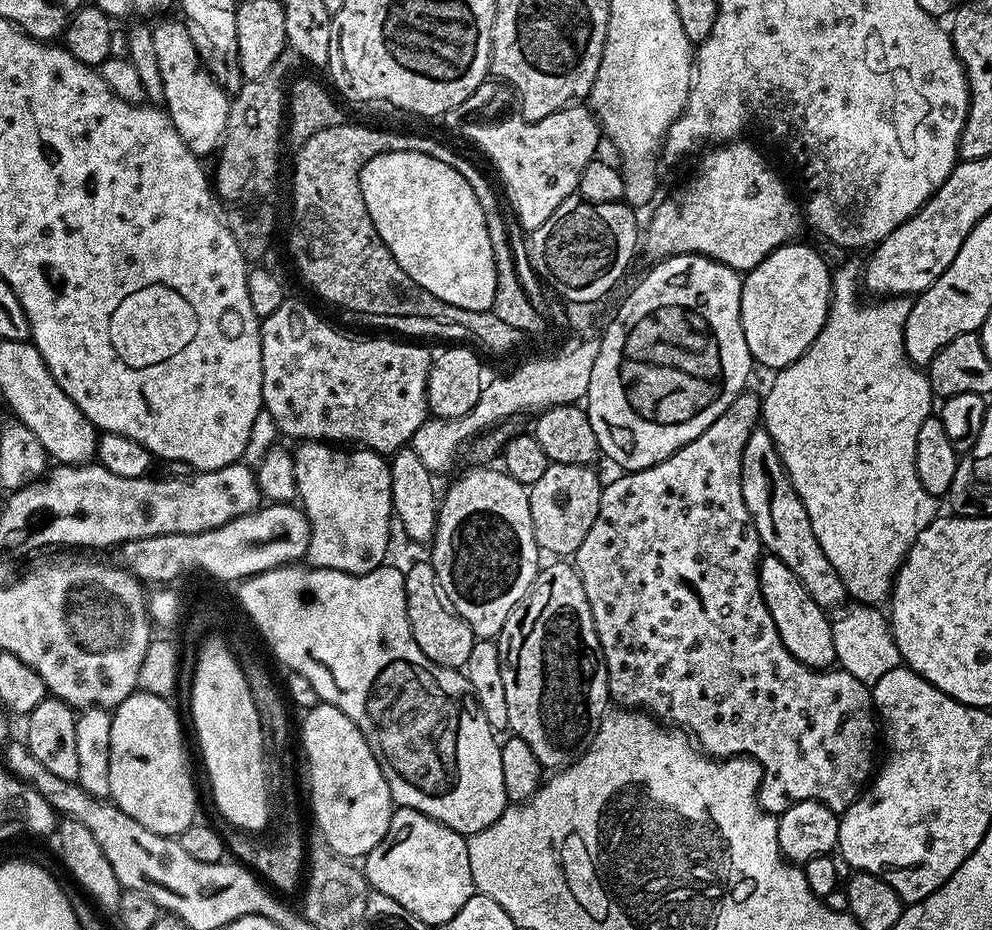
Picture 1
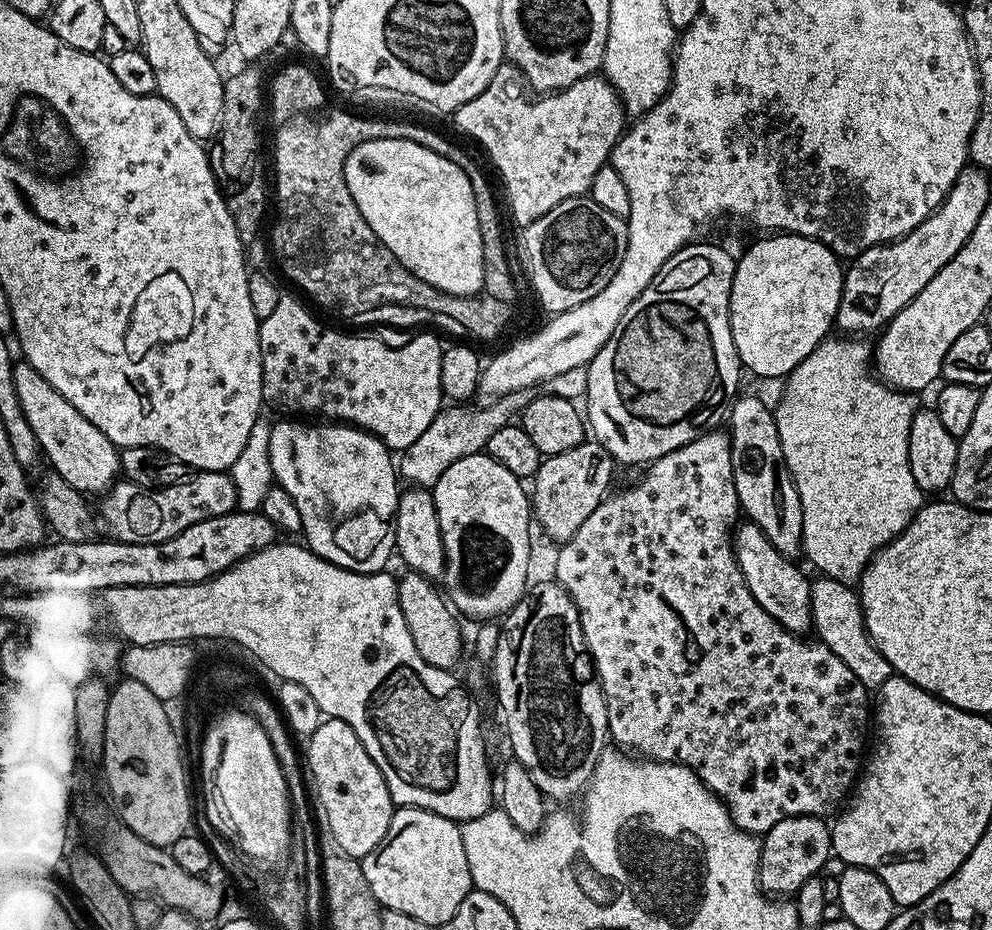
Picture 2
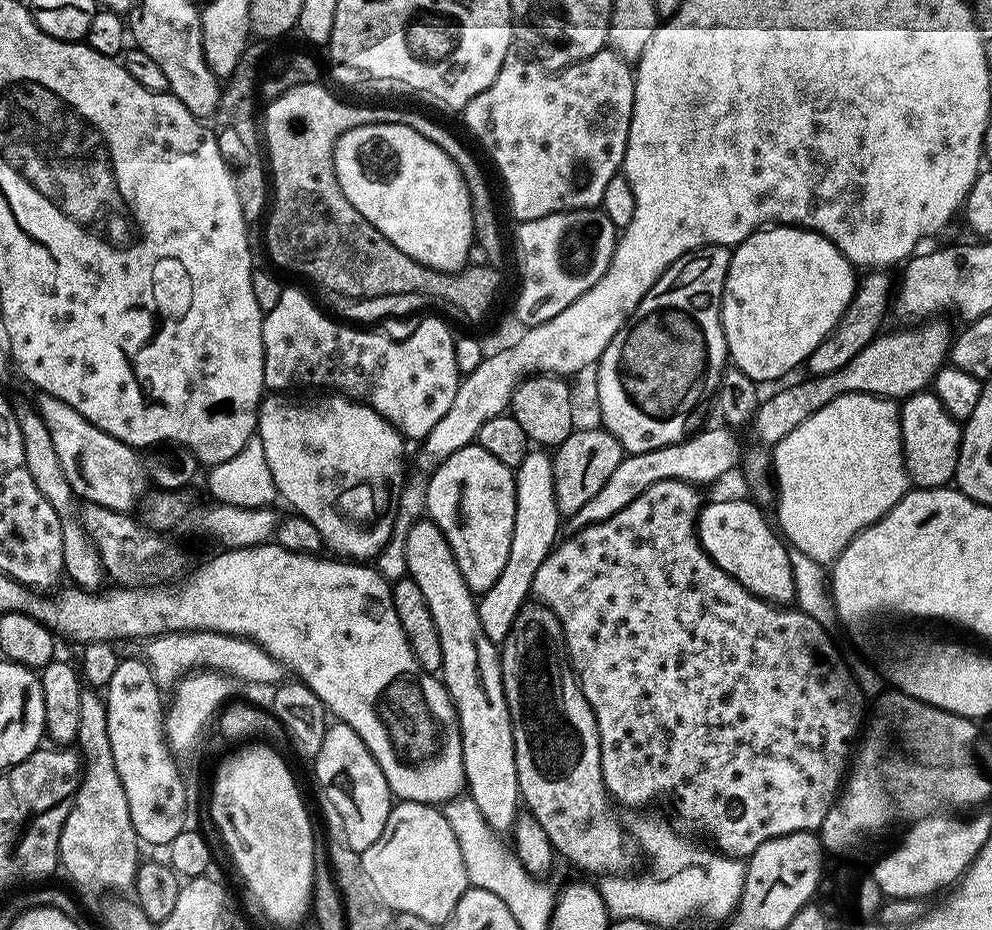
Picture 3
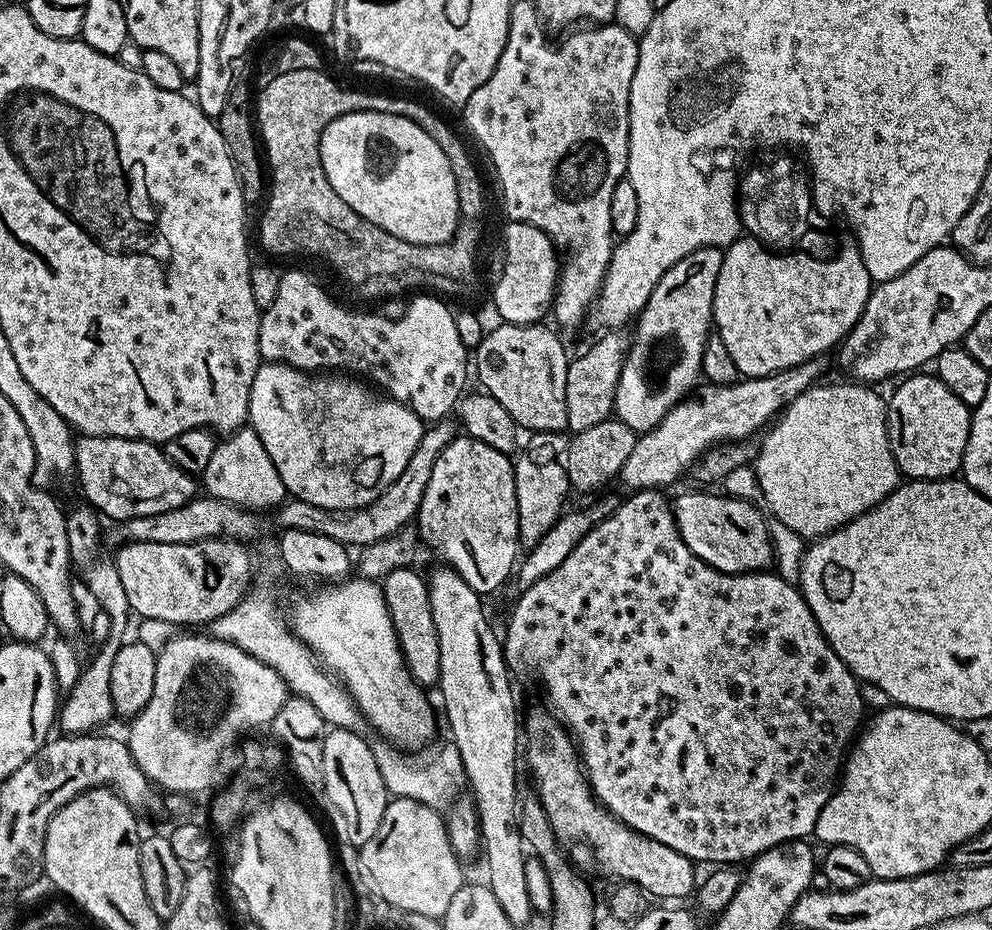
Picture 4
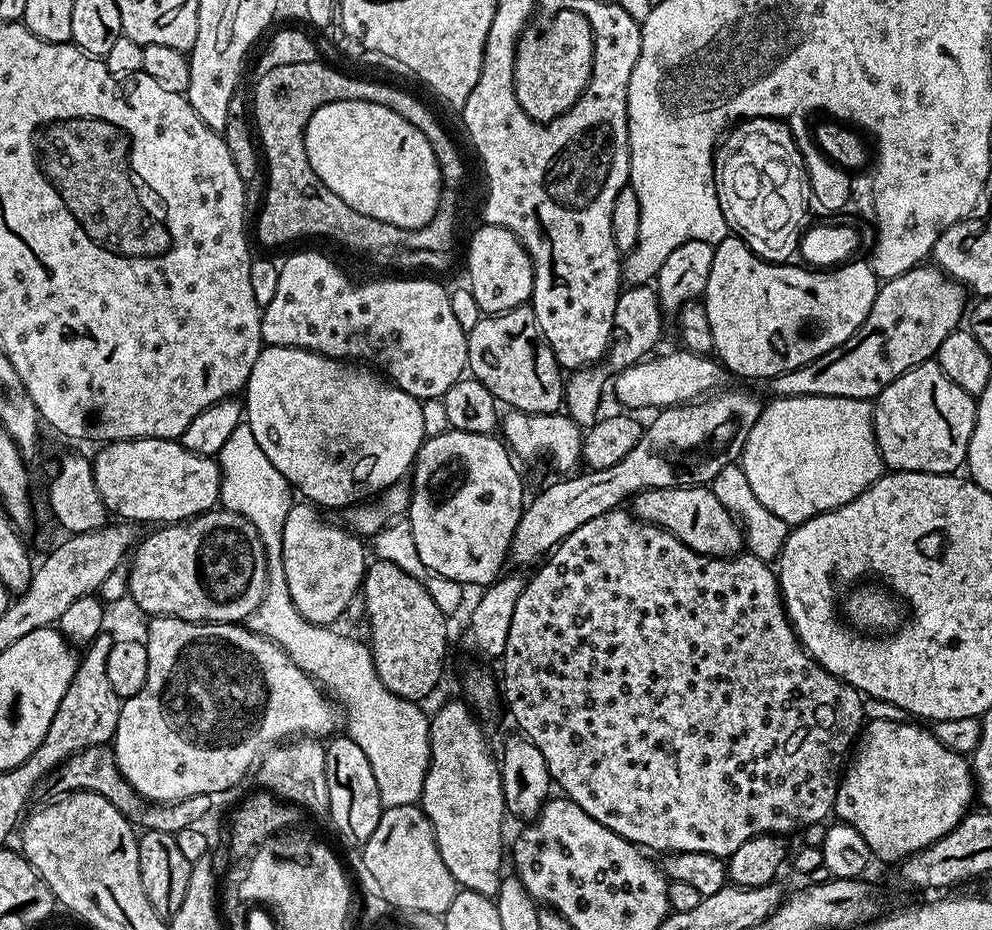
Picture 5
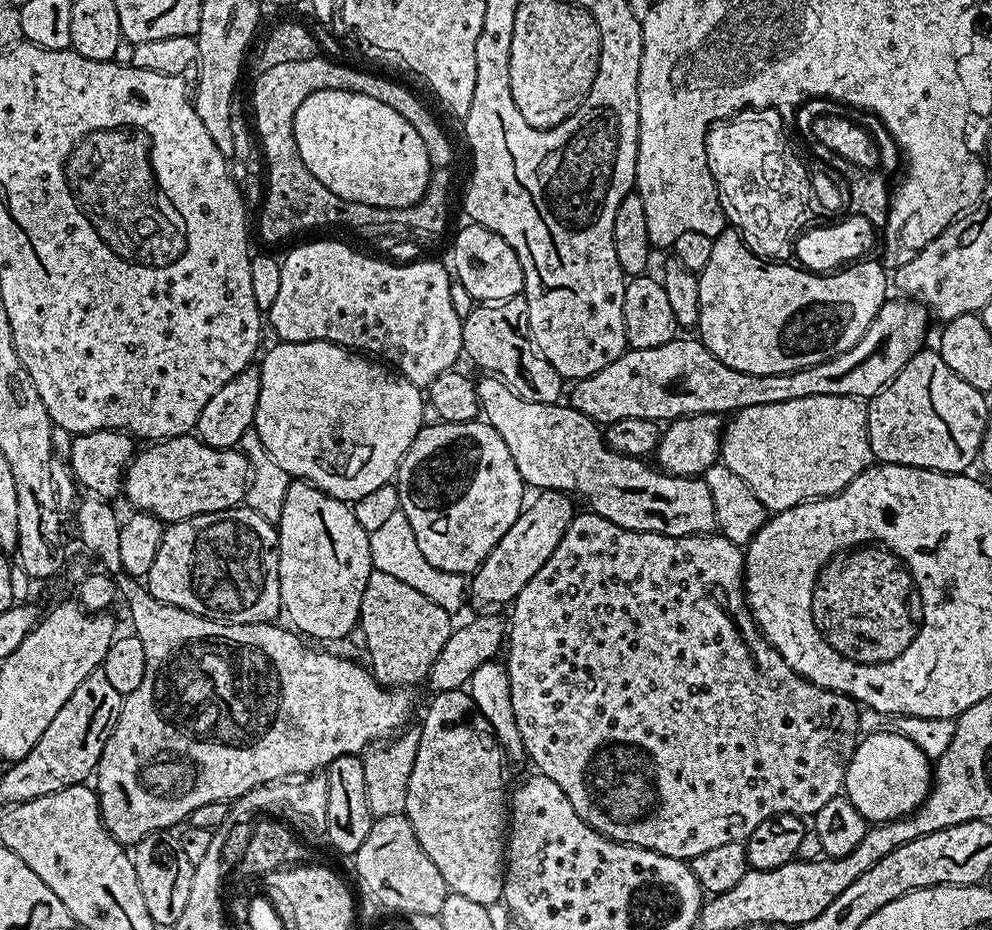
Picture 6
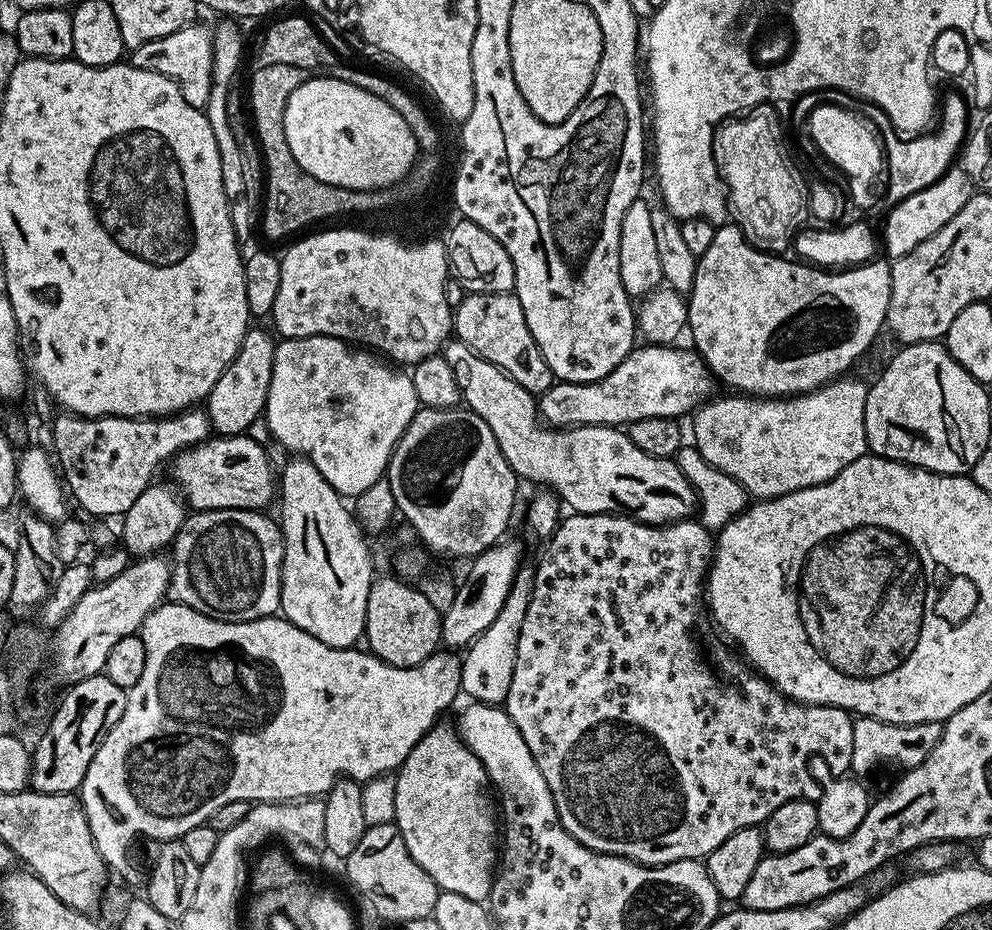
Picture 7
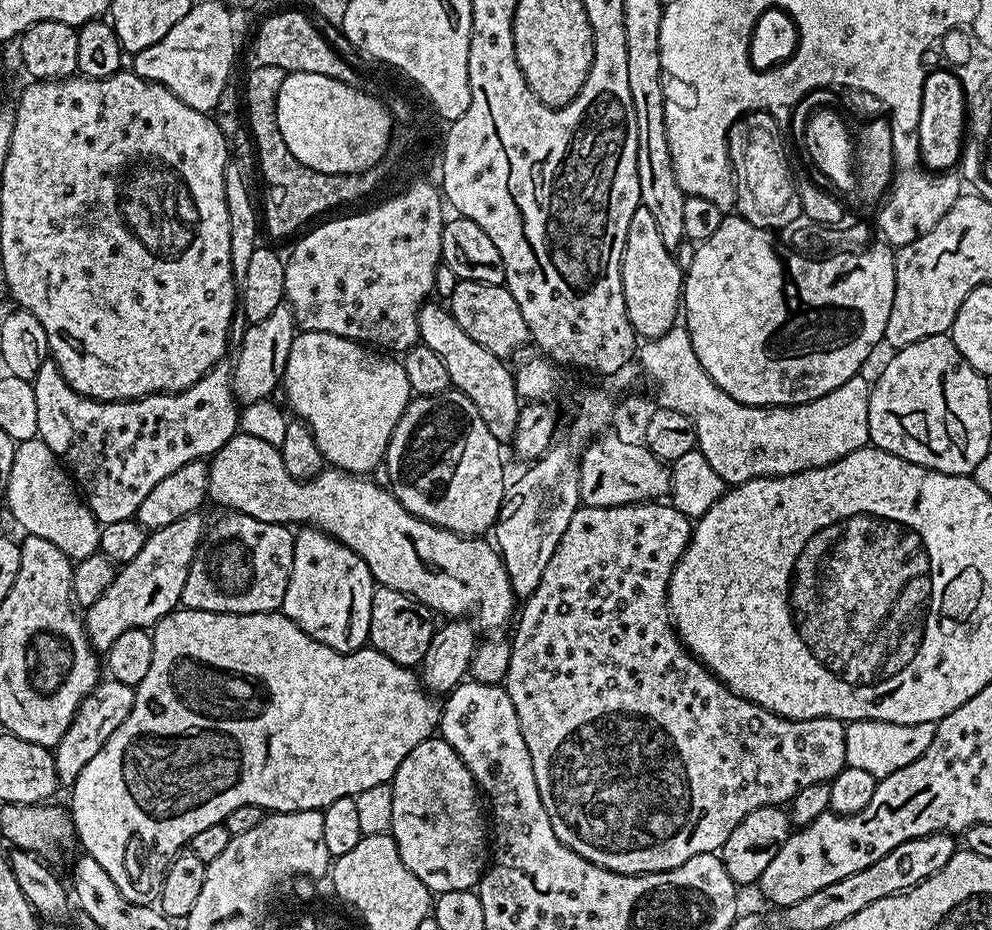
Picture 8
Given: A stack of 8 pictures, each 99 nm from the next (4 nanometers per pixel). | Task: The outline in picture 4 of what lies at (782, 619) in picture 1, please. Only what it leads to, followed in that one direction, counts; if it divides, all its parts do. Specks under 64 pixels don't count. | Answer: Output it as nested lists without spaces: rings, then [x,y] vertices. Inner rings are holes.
[[[684,492],[671,501],[682,542],[719,572],[759,572],[773,563],[772,539],[765,513],[750,502],[727,494]]]

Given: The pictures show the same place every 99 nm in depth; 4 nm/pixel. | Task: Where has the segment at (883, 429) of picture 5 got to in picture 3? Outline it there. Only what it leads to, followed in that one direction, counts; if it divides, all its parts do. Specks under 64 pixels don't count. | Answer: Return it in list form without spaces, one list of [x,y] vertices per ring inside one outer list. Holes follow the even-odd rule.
[[[915,392],[900,404],[900,429],[909,481],[916,488],[942,488],[951,485],[958,466],[962,424],[950,415],[946,406],[942,406],[935,392]]]

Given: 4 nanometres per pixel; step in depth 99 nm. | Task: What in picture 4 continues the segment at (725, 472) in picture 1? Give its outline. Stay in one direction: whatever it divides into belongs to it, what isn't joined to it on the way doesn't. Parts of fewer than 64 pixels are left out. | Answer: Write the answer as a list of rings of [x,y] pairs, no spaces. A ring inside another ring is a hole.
[[[655,488],[633,491],[629,495],[632,497],[628,501],[625,499],[621,502],[617,506],[616,512],[611,513],[598,526],[594,526],[594,530],[590,530],[590,534],[586,534],[586,538],[582,538],[582,542],[578,542],[578,546],[574,546],[574,550],[570,550],[570,558],[566,558],[566,562],[562,562],[562,566],[558,566],[558,570],[550,570],[550,574],[546,574],[541,580],[534,582],[534,586],[523,589],[519,593],[521,596],[517,598],[516,605],[512,608],[512,617],[508,620],[508,637],[505,635],[502,640],[504,661],[515,675],[517,672],[520,676],[537,676],[540,679],[540,684],[544,687],[549,702],[552,703],[550,705],[551,711],[559,717],[564,727],[572,733],[572,738],[575,740],[580,753],[580,763],[584,766],[584,774],[588,777],[588,784],[592,787],[593,796],[609,812],[613,812],[620,821],[636,832],[641,832],[643,836],[649,836],[652,840],[666,842],[666,846],[670,846],[670,850],[678,850],[678,854],[686,854],[686,858],[690,858],[693,862],[705,860],[706,863],[710,864],[709,866],[736,866],[739,865],[739,860],[751,862],[774,846],[787,844],[790,840],[804,840],[815,833],[818,814],[822,814],[822,806],[826,806],[826,802],[830,802],[832,793],[838,787],[838,781],[842,776],[842,765],[846,760],[846,753],[849,751],[850,745],[853,743],[854,737],[857,735],[858,729],[866,716],[864,699],[860,693],[861,681],[856,679],[854,673],[846,666],[846,662],[842,662],[842,658],[838,658],[838,654],[834,654],[830,642],[822,634],[810,606],[804,600],[804,596],[796,584],[786,582],[772,570],[737,573],[719,572],[714,566],[710,566],[702,558],[698,558],[690,550],[690,546],[686,546],[686,542],[682,542],[669,497],[664,497],[662,493],[663,491]]]

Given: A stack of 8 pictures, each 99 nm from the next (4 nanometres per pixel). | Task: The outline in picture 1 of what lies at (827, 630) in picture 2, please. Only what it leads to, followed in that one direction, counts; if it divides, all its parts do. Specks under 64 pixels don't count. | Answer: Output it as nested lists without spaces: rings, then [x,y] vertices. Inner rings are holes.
[[[853,603],[851,607],[845,607],[839,613],[841,616],[832,620],[836,664],[843,671],[854,674],[858,682],[871,686],[882,678],[882,674],[901,667],[900,651],[892,637],[887,615],[879,607],[858,603]]]

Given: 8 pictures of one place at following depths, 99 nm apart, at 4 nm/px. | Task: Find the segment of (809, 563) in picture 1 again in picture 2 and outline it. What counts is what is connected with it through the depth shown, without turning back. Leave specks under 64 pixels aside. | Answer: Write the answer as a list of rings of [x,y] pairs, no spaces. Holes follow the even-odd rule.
[[[737,395],[731,401],[731,408],[727,427],[732,446],[734,490],[738,494],[740,511],[751,523],[759,526],[762,534],[770,538],[781,554],[789,558],[799,557],[806,531],[806,510],[784,461],[775,415],[756,396]]]

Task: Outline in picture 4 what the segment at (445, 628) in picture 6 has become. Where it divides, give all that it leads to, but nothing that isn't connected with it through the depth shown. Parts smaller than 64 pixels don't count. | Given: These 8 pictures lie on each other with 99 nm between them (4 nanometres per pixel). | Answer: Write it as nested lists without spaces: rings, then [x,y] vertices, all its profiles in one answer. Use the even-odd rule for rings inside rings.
[[[415,567],[396,569],[382,581],[386,606],[394,622],[396,637],[404,655],[410,674],[421,686],[439,685],[440,651],[438,650],[438,630],[434,626],[434,614],[430,614],[428,585],[423,575],[415,572]]]

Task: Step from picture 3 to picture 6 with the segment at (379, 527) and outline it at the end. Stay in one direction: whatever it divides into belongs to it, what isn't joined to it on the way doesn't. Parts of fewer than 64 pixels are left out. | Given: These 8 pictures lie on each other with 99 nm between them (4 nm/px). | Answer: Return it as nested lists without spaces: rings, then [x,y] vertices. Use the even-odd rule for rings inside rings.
[[[325,340],[298,342],[297,344],[276,342],[273,345],[273,348],[268,353],[266,353],[267,351],[263,353],[263,356],[265,355],[264,361],[262,361],[262,356],[258,364],[260,389],[258,390],[258,410],[256,411],[254,425],[254,431],[258,434],[258,438],[262,438],[262,446],[266,446],[270,458],[274,458],[274,462],[278,462],[278,466],[282,466],[282,470],[286,470],[289,478],[305,480],[306,483],[313,484],[318,490],[322,490],[326,494],[345,502],[364,500],[367,496],[374,495],[379,488],[384,488],[387,484],[389,487],[393,483],[396,471],[406,454],[406,450],[410,450],[410,442],[414,442],[418,430],[423,428],[426,423],[426,417],[424,417],[424,408],[426,412],[425,393],[413,386],[405,376],[393,371],[391,367],[385,366],[367,355],[354,352],[351,348],[343,348]]]

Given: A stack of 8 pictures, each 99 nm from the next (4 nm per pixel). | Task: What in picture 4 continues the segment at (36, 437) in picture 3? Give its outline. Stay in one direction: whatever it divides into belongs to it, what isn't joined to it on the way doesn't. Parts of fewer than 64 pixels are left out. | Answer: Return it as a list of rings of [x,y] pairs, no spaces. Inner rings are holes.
[[[88,506],[78,508],[67,513],[66,536],[70,546],[71,565],[84,572],[84,582],[88,586],[91,596],[98,602],[97,607],[110,619],[107,636],[95,649],[92,661],[85,663],[80,670],[78,682],[74,682],[72,689],[63,697],[58,708],[58,728],[64,734],[92,734],[114,716],[112,699],[110,698],[110,666],[114,666],[114,654],[127,641],[128,616],[131,608],[126,599],[126,590],[122,587],[122,580],[118,577],[117,568],[111,559],[99,556],[100,540],[102,544],[102,528],[97,519],[97,513]]]

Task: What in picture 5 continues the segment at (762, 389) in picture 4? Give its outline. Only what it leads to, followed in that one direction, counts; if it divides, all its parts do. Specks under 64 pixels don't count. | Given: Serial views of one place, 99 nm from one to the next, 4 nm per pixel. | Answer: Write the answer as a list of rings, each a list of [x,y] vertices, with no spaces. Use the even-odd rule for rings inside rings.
[[[720,390],[693,403],[675,404],[672,408],[657,411],[653,415],[656,417],[653,418],[652,425],[649,423],[644,429],[642,438],[638,438],[638,446],[634,446],[634,450],[630,450],[630,454],[622,458],[622,462],[614,462],[614,466],[577,471],[575,474],[556,478],[560,480],[554,481],[549,488],[542,489],[533,500],[531,497],[525,503],[524,512],[508,547],[511,563],[535,565],[541,558],[547,557],[567,536],[574,534],[578,526],[586,526],[586,522],[590,522],[590,518],[598,518],[598,514],[617,511],[623,505],[620,503],[624,499],[625,503],[645,488],[695,488],[711,485],[718,470],[722,470],[722,466],[739,461],[740,451],[744,449],[746,438],[754,422],[760,417],[762,407],[762,400],[751,396],[748,392],[728,391]]]

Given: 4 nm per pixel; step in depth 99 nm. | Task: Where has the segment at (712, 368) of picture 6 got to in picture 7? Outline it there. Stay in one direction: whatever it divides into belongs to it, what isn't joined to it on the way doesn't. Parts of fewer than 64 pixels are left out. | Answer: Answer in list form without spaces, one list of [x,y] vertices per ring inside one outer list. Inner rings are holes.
[[[651,343],[645,347],[633,348],[625,360],[618,362],[618,366],[598,382],[552,383],[538,396],[541,421],[553,428],[579,428],[581,424],[627,426],[642,418],[674,420],[695,413],[713,395],[714,377],[699,352],[691,347]]]

